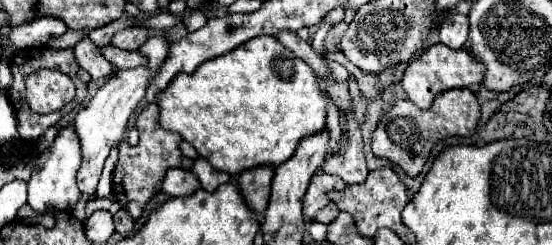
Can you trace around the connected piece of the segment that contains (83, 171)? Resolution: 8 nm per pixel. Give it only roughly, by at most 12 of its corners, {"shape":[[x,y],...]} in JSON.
{"shape":[[169,42],[139,50],[147,68],[119,70],[73,120],[83,162],[77,186],[95,194],[111,146],[145,98]]}

